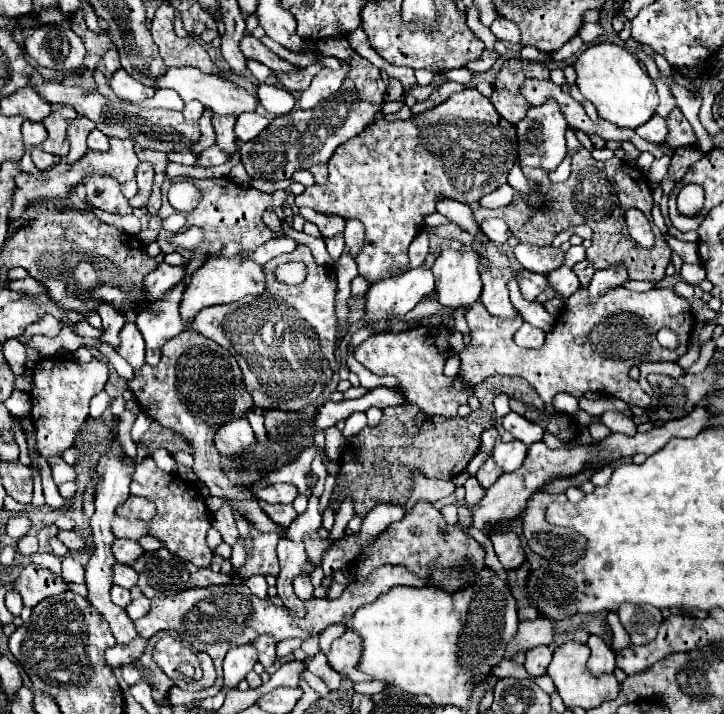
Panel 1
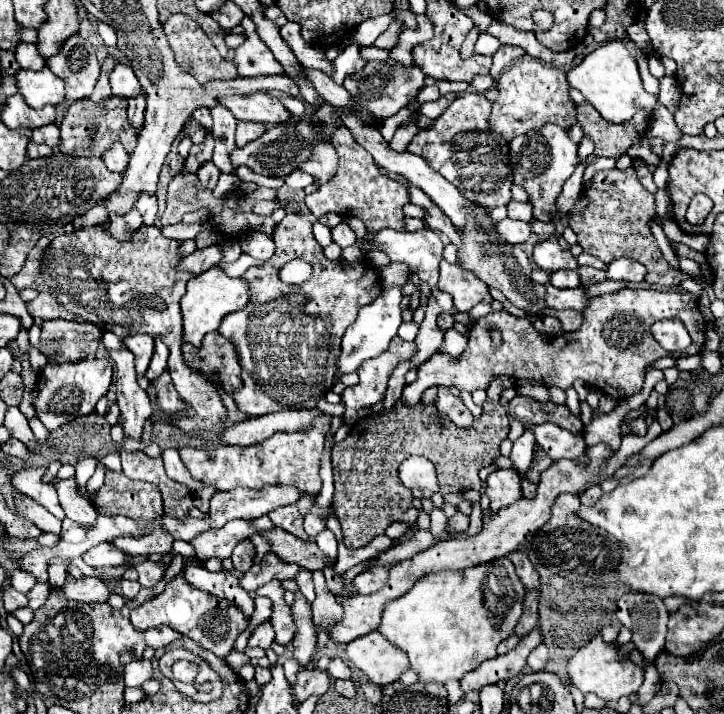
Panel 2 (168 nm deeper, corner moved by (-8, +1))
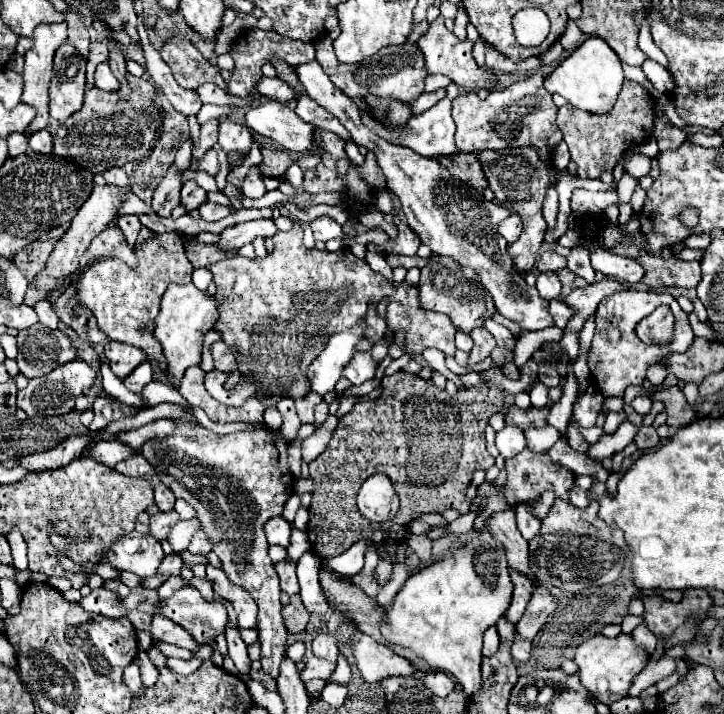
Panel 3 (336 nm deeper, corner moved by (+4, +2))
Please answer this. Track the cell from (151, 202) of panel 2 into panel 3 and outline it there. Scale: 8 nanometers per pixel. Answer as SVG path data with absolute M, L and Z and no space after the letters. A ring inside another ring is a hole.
M120 215L120 217L118 217L118 227L124 231L124 237L126 237L128 245L134 247L136 237L138 237L138 231L140 231L140 227L142 227L140 219L138 219L136 215Z

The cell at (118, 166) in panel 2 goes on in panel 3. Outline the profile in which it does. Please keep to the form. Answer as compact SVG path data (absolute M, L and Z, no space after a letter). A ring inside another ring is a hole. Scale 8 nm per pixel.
M112 167L112 169L106 169L104 171L104 179L106 179L106 183L108 185L120 185L120 187L124 187L124 185L128 185L128 175L126 175L126 171L122 169L122 167Z

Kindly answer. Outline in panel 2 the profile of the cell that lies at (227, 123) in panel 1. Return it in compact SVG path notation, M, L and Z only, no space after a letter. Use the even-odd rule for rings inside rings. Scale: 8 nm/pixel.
M216 106L210 110L212 118L214 118L214 126L212 126L212 136L216 140L216 148L214 148L214 156L212 162L218 166L221 173L231 174L234 168L231 164L228 154L230 150L236 148L234 144L234 130L236 130L236 118L232 116L232 112L226 106Z

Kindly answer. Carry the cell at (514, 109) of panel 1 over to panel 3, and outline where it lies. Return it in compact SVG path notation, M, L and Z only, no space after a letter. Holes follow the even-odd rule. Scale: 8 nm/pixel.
M528 75L500 91L490 91L482 101L476 93L460 95L454 99L452 117L456 121L456 147L460 151L482 151L482 149L506 149L520 145L536 145L540 157L550 161L554 147L562 139L562 131L556 125L556 111L552 95L544 89L544 77Z

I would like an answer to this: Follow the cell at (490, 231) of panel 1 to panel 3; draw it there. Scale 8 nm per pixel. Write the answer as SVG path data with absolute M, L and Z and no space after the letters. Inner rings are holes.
M512 213L508 219L504 219L500 225L498 225L498 233L508 241L508 243L514 243L520 233L522 233L522 221L516 213Z

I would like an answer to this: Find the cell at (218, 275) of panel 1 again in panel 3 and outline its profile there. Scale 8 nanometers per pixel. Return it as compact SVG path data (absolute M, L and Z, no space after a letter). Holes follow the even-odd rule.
M194 283L188 285L168 285L164 297L162 297L162 307L160 313L156 317L156 339L162 343L164 349L164 357L168 363L168 375L172 385L180 385L182 375L188 367L198 365L200 363L200 355L202 355L202 341L204 335L212 329L212 325L218 321L218 303L214 299L214 295L210 295L208 291L200 291L196 289Z

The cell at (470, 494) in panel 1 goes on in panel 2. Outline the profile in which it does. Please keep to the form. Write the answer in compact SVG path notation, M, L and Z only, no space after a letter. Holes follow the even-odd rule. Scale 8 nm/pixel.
M456 512L450 520L448 520L448 528L452 532L462 532L468 528L468 516L464 516L462 512Z

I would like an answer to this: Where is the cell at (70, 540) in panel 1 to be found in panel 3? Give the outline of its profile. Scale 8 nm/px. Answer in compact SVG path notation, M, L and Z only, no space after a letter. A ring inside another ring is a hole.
M132 531L130 537L122 537L100 555L102 563L110 563L118 571L132 571L138 577L150 577L156 573L164 551L152 535Z

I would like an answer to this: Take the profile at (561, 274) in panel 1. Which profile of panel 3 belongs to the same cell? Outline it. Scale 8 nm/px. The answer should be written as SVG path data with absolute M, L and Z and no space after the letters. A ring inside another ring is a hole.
M540 273L538 281L536 281L536 289L544 299L552 301L552 299L560 297L562 285L560 285L560 279L556 273Z

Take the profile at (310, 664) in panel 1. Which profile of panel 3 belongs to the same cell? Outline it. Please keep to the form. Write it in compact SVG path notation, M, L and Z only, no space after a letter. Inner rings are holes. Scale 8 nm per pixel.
M322 633L312 641L312 651L316 657L326 659L330 663L336 663L336 659L338 659L336 639L334 639L334 635L328 635L328 633Z

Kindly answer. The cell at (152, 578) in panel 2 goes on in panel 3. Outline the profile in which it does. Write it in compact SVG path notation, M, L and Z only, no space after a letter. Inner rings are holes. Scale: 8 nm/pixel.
M178 553L164 555L158 571L152 577L142 577L142 587L144 589L158 589L170 575L178 575L182 569L182 557Z

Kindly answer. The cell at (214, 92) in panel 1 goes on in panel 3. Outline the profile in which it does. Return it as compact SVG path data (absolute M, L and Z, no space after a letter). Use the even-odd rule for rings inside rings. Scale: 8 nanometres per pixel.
M268 99L250 107L244 121L252 131L278 141L288 151L304 153L312 149L314 125L296 117L296 111L288 103Z

